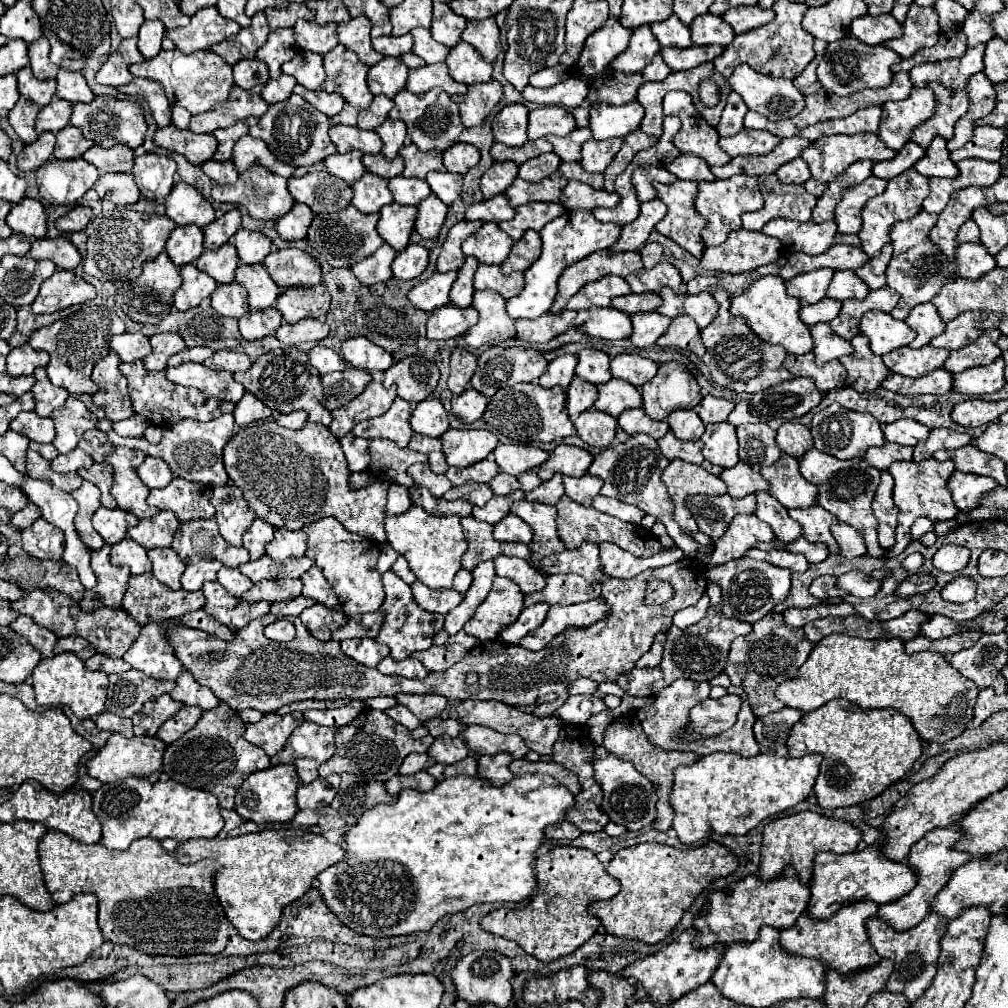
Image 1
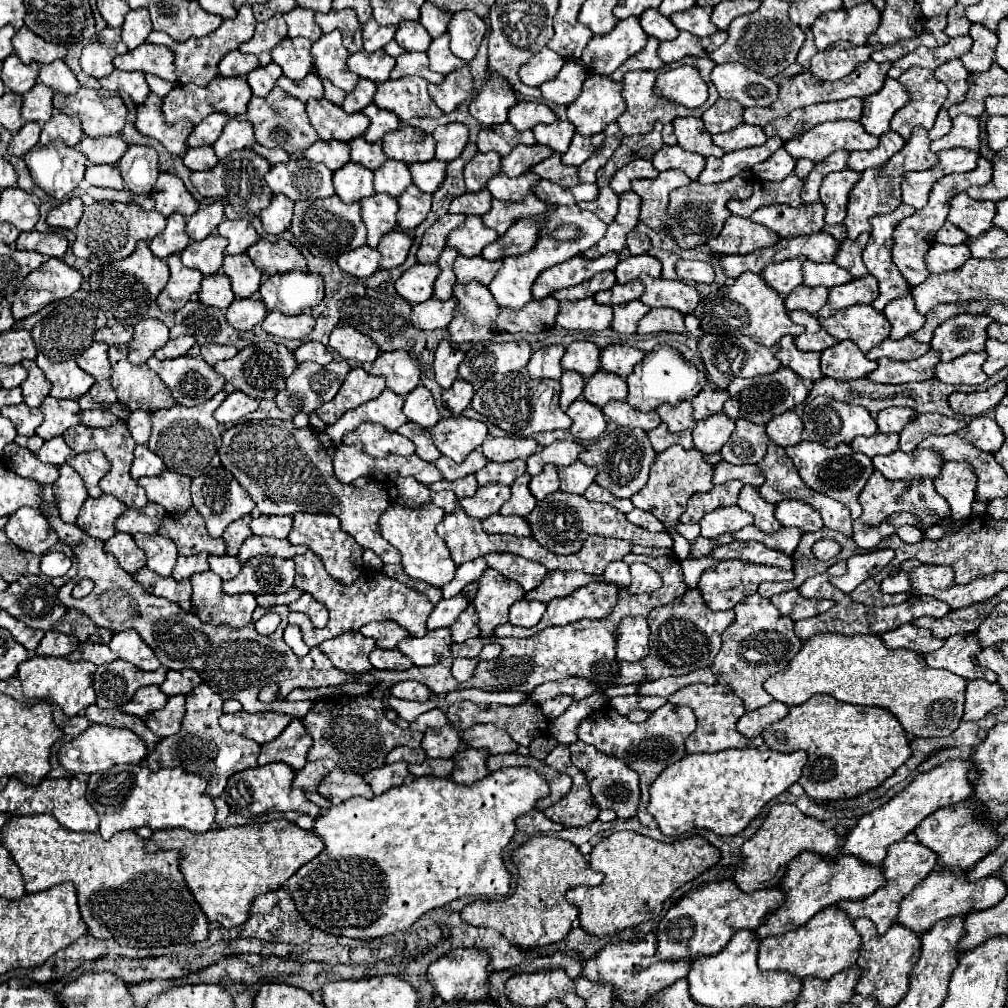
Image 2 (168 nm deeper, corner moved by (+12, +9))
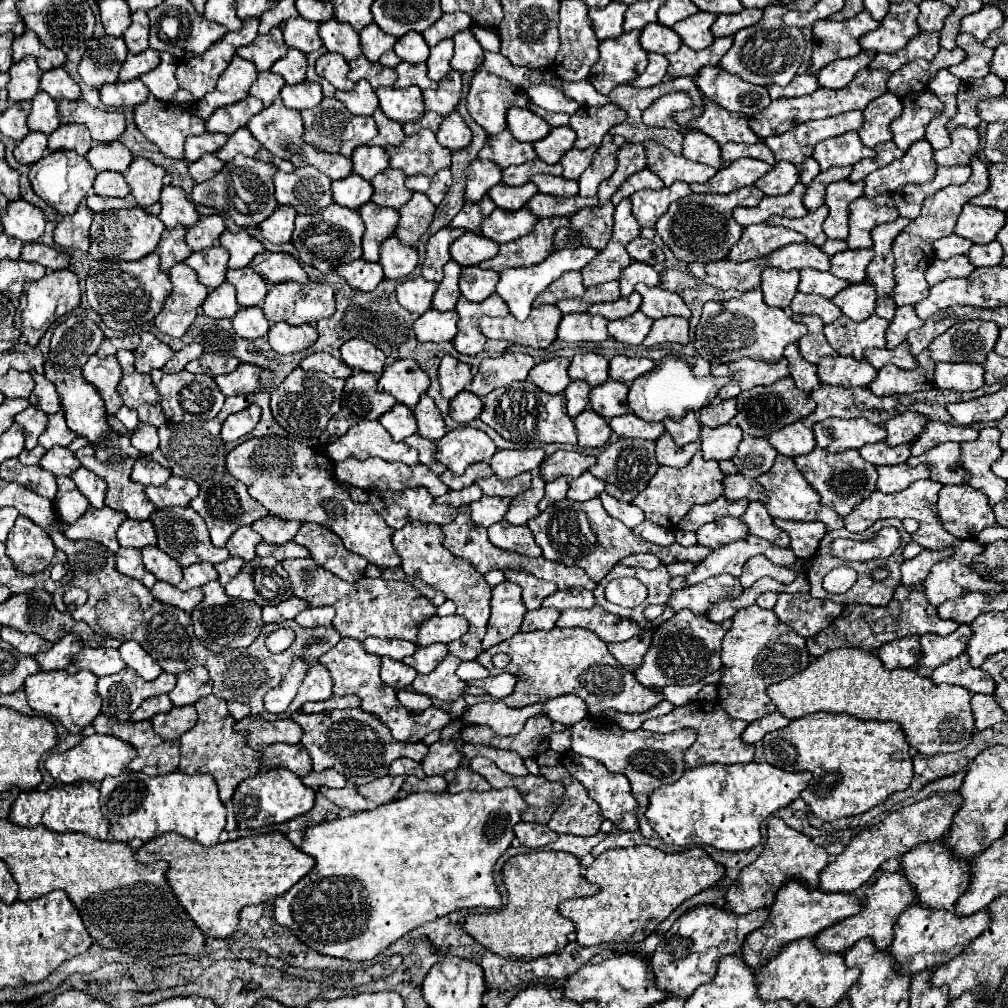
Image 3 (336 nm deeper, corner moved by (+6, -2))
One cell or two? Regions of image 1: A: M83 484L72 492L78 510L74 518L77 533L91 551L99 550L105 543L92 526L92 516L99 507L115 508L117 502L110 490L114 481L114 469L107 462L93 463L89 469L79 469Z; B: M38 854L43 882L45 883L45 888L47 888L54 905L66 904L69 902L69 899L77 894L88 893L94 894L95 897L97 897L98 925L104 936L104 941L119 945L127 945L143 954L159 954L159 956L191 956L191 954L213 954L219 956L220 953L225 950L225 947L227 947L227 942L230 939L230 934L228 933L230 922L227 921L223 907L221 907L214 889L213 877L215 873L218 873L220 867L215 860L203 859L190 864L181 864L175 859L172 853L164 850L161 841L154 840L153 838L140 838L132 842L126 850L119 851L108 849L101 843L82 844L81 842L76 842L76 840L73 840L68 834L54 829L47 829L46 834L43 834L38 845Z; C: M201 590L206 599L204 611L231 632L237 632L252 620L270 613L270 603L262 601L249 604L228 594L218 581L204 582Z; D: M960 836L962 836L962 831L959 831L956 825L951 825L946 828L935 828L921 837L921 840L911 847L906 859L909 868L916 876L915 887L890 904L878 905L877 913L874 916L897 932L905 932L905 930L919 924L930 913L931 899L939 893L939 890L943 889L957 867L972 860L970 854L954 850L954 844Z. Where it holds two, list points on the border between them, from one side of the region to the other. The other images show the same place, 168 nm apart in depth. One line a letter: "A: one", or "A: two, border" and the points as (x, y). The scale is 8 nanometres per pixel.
A: two, border (84, 481), (90, 481), (98, 489), (99, 501), (102, 505)
B: one
C: one
D: one

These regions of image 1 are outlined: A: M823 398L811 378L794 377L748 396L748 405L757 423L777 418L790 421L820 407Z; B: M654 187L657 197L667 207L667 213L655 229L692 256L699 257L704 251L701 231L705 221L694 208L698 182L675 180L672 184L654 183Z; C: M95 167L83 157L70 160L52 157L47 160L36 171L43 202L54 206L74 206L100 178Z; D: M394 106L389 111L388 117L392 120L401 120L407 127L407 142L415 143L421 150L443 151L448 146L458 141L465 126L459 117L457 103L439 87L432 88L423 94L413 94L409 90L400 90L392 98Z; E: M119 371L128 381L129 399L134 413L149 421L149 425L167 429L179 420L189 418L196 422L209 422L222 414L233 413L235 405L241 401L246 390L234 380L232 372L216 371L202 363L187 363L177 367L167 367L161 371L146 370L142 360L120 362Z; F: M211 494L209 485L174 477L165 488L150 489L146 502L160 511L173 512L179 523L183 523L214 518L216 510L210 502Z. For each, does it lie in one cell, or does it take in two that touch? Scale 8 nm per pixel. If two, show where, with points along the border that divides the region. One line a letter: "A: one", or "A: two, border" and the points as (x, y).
A: one
B: one
C: one
D: one
E: two, border (165, 371), (166, 378), (173, 383), (195, 387), (208, 397), (231, 401), (235, 404)
F: one

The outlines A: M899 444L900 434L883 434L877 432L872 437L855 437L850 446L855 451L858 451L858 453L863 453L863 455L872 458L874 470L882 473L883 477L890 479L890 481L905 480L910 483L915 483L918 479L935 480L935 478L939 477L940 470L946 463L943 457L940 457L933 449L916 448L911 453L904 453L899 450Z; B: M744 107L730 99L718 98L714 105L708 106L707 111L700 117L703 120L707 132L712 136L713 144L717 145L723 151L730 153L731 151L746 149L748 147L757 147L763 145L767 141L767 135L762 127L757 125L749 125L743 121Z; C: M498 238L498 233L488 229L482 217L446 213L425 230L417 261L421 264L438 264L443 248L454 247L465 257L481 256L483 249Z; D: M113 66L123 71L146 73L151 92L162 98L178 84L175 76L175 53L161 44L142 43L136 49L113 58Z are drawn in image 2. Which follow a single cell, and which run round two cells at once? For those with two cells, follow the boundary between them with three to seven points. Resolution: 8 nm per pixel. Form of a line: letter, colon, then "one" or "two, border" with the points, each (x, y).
A: two, border (898, 450), (892, 450), (887, 454), (875, 454), (871, 457)
B: two, border (743, 123), (740, 122), (731, 130), (711, 135)
C: two, border (466, 216), (463, 222), (446, 236), (446, 245)
D: two, border (146, 74), (155, 74), (174, 87)

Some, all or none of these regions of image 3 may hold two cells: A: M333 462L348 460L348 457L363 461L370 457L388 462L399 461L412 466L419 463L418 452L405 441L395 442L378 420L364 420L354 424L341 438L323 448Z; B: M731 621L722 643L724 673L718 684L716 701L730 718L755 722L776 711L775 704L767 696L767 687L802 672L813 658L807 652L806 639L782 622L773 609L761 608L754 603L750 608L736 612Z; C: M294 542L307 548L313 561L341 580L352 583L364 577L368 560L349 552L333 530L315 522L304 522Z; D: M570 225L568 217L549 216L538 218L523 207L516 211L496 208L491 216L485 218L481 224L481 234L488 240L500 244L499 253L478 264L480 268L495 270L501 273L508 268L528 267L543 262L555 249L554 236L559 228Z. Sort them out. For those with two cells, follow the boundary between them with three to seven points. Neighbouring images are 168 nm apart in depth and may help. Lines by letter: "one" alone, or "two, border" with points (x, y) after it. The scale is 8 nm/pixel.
A: one
B: one
C: one
D: two, border (538, 219), (524, 235), (500, 244)

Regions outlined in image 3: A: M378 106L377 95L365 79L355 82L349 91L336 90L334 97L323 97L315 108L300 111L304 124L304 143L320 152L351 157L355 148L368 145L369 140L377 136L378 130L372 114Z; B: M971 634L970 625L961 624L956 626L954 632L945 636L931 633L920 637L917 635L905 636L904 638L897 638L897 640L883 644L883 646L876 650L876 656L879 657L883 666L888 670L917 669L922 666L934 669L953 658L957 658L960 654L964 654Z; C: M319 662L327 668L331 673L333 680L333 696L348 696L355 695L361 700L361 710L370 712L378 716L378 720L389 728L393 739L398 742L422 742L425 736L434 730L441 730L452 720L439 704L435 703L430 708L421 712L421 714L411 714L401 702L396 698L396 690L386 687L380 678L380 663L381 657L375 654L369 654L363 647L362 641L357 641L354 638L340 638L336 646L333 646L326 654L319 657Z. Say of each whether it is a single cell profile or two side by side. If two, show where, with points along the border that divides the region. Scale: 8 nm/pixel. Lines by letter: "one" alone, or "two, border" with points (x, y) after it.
A: two, border (333, 97), (336, 97), (353, 114), (371, 116)
B: two, border (920, 637), (920, 656), (915, 664), (916, 668)
C: one

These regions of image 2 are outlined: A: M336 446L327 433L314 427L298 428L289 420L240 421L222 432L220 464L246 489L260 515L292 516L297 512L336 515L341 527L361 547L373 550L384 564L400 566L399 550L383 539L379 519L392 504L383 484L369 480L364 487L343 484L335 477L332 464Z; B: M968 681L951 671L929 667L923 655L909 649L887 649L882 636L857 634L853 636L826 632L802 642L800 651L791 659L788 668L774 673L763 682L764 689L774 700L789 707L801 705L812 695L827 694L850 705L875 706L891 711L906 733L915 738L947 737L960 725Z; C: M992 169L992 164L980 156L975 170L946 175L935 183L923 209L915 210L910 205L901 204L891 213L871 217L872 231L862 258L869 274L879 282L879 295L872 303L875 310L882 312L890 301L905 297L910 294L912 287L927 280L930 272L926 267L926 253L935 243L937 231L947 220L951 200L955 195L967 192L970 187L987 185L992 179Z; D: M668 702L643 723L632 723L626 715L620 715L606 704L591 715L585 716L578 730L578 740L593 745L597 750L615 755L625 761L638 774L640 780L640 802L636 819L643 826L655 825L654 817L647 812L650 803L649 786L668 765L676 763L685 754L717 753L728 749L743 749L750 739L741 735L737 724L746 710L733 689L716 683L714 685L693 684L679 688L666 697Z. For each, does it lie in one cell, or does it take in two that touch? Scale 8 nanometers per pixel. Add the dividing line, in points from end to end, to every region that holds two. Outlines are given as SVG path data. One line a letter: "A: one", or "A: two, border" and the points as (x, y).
A: one
B: one
C: two, border (916, 210), (913, 214), (907, 216), (892, 232), (892, 262), (911, 287)
D: two, border (667, 702), (686, 705), (692, 711), (695, 719), (695, 727), (684, 741), (686, 753)

